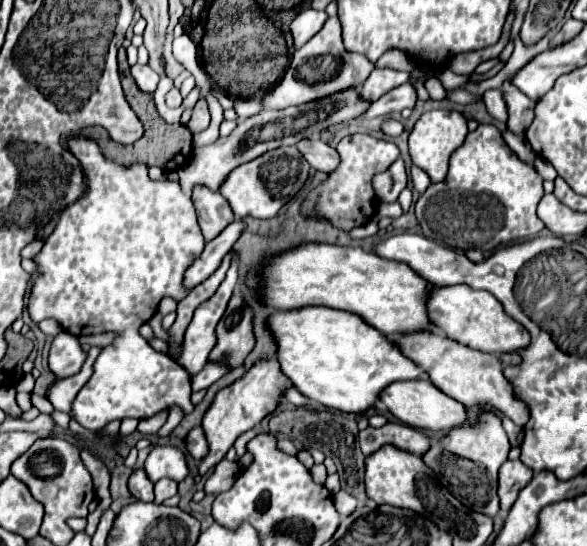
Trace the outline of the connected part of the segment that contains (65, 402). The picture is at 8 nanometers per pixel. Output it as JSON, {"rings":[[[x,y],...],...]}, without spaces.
{"rings":[[[90,348],[86,364],[82,364],[84,368],[78,374],[70,376],[66,380],[58,380],[58,382],[54,382],[50,386],[46,398],[50,400],[50,404],[54,406],[54,410],[58,410],[58,412],[70,412],[72,400],[80,392],[80,382],[88,382],[90,376],[92,376],[92,372],[94,372],[92,366],[94,366],[94,360],[96,360],[98,352],[100,352],[100,348]]]}

